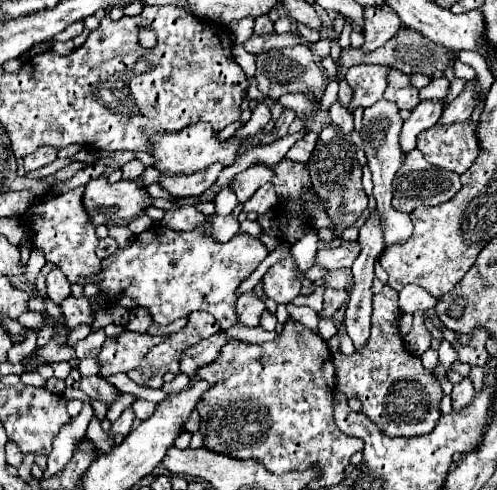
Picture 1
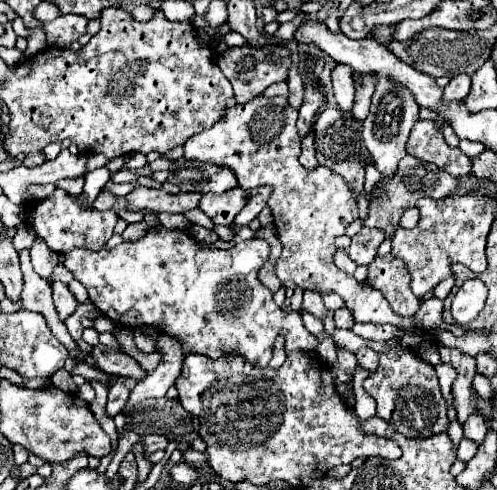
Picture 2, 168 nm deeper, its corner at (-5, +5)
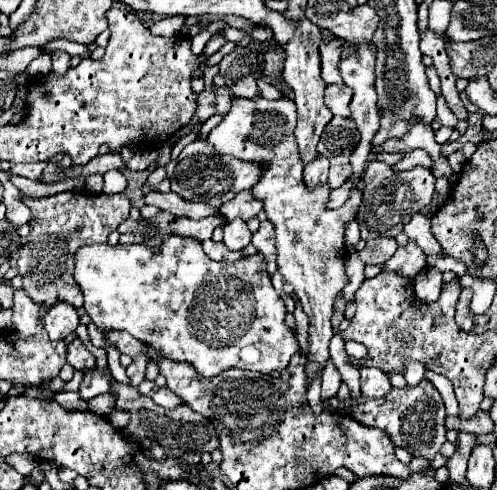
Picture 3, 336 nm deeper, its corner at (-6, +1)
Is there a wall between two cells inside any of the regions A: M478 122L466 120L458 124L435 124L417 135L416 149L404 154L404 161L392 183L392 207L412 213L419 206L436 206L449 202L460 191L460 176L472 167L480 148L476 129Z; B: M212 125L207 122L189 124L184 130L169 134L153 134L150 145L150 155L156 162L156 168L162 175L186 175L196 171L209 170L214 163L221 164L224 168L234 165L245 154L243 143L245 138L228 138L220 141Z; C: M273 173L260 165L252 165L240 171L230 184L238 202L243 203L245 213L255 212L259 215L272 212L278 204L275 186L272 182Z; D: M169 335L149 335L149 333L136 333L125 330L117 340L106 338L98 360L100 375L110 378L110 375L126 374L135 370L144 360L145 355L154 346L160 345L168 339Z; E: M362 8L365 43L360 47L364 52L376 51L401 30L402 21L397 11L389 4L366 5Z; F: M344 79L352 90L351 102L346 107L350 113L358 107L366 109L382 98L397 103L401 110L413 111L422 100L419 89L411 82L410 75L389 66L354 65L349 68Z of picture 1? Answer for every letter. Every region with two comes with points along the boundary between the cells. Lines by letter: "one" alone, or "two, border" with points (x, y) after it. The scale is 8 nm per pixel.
A: two, border (416, 147), (433, 165), (456, 172), (459, 176)
B: one
C: two, border (271, 182), (262, 184), (243, 203)
D: one
E: one
F: two, border (391, 70), (385, 74), (384, 97)

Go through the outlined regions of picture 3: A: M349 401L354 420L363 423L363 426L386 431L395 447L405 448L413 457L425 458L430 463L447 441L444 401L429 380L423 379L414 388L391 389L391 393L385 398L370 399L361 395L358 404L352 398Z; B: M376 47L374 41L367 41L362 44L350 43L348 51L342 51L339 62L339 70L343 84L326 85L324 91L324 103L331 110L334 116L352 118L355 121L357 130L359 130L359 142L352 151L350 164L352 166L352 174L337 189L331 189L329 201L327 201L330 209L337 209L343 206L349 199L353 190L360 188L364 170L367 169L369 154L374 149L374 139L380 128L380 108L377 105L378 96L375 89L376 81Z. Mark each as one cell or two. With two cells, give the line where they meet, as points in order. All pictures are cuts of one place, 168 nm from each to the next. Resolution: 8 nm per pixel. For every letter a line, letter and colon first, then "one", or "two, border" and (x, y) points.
A: one
B: two, border (343, 83), (351, 90), (349, 102), (350, 116)

